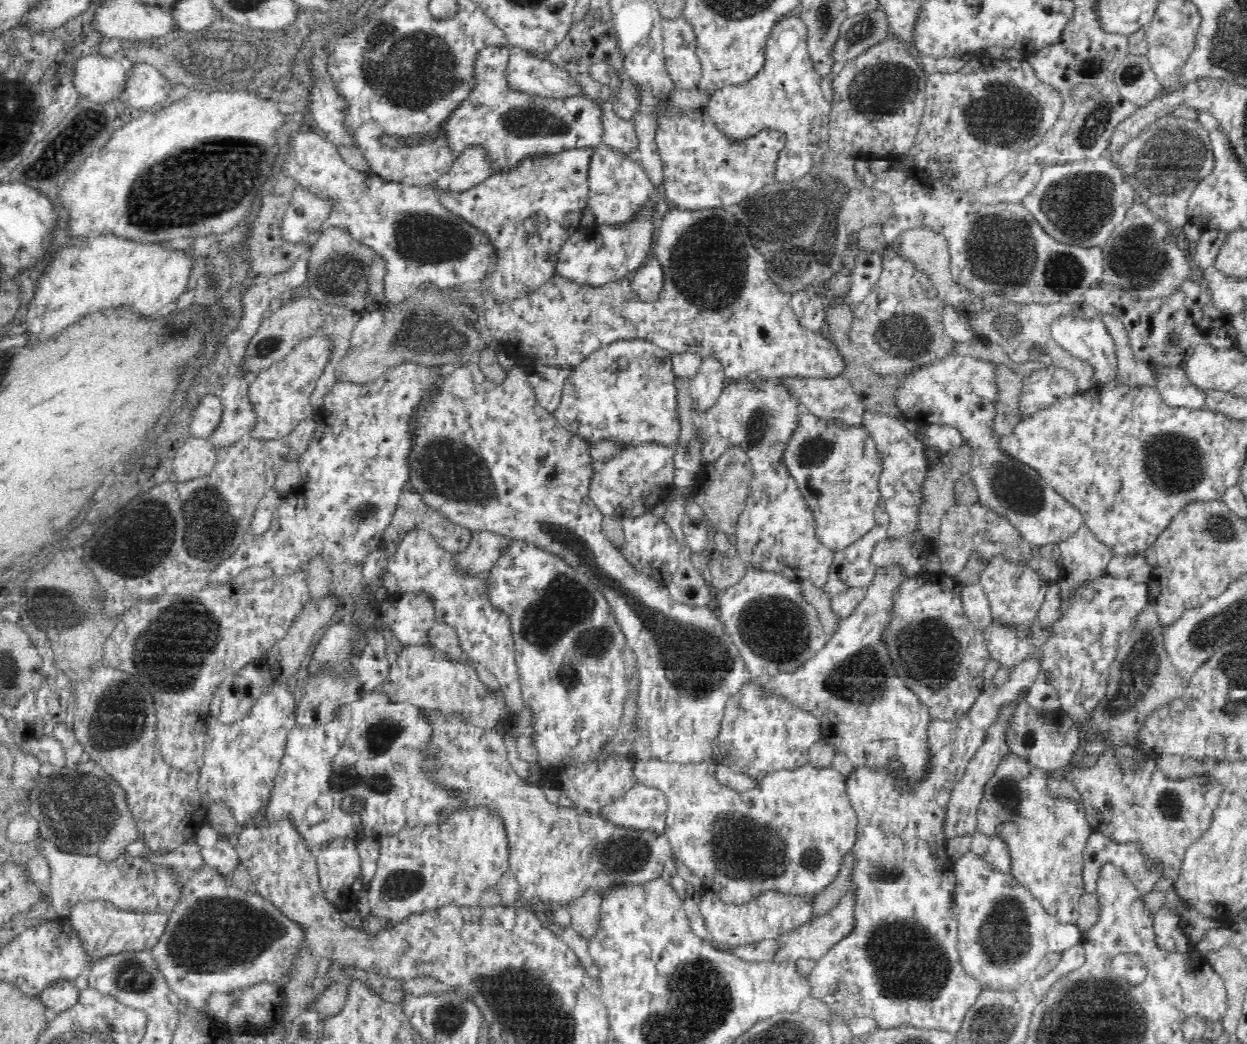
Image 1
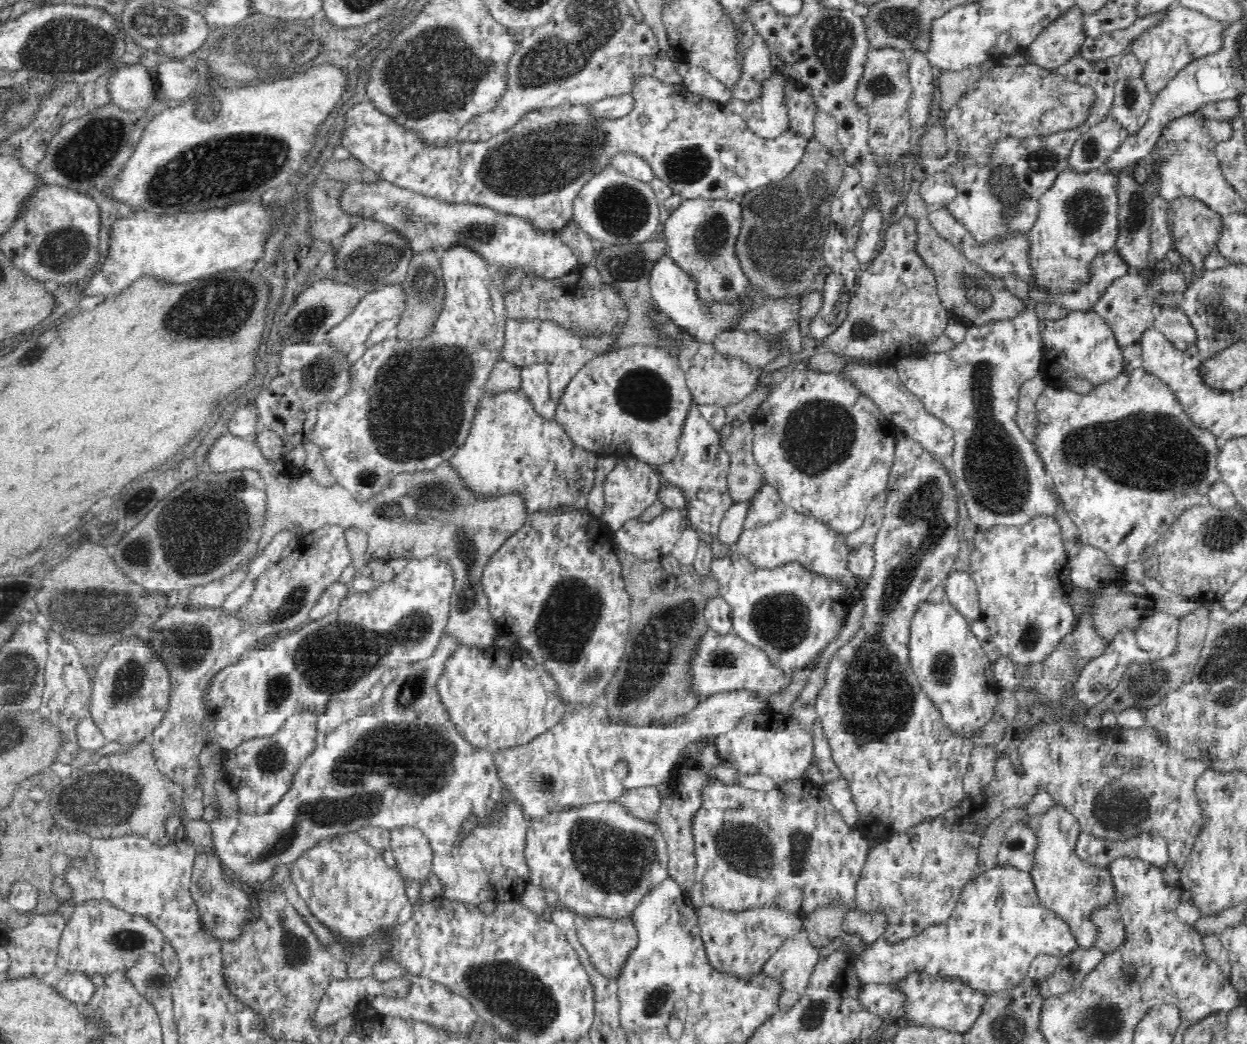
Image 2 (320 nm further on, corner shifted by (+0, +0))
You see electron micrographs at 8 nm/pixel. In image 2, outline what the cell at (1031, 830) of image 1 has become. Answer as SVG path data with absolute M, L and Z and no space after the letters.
M1054 802L1044 812L1027 815L1024 823L1035 834L1029 876L1039 903L1068 924L1078 945L1090 948L1095 944L1095 936L1098 934L1096 925L1090 919L1092 912L1115 900L1109 872L1104 868L1090 866L1076 853L1080 825L1078 819L1066 809L1066 805Z

